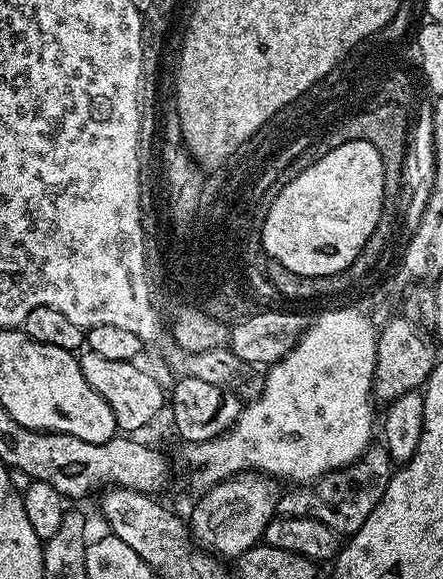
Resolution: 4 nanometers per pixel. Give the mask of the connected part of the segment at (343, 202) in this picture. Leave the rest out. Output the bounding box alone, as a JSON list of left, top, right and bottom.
[261,141,387,278]

